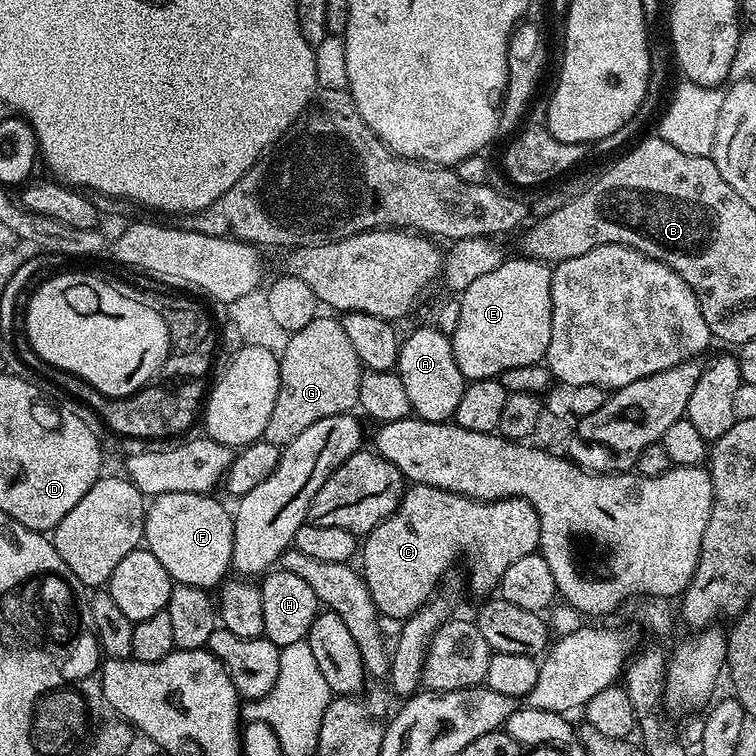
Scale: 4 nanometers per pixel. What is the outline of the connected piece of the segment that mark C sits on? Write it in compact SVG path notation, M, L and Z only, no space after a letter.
M412 484L405 491L395 512L384 519L372 532L362 540L362 556L364 552L364 568L362 575L370 590L370 598L374 602L381 617L388 616L395 622L403 622L413 616L427 600L441 587L440 579L448 572L448 567L459 556L468 555L468 568L472 573L468 576L468 584L472 592L479 598L488 598L499 589L502 574L518 558L526 558L526 554L537 551L540 546L540 523L538 514L530 502L518 498L505 500L475 500L462 494L454 494L450 490L442 490L438 486Z

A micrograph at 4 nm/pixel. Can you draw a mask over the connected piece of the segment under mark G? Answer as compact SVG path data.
M317 315L310 326L302 326L302 330L285 339L288 341L284 344L284 353L281 351L278 356L278 398L274 398L274 411L262 437L266 442L289 444L306 426L314 426L314 422L322 422L322 418L351 413L352 407L357 407L362 365L358 354L354 354L354 346L350 346L350 338L346 338L343 323L332 316Z

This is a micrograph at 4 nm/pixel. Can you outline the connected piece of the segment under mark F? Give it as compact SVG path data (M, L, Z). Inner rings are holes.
M202 492L162 494L147 505L144 514L144 539L149 552L166 566L166 574L177 584L189 584L209 590L215 589L229 575L232 568L232 547L234 546L233 513L228 512L215 500L215 495Z

